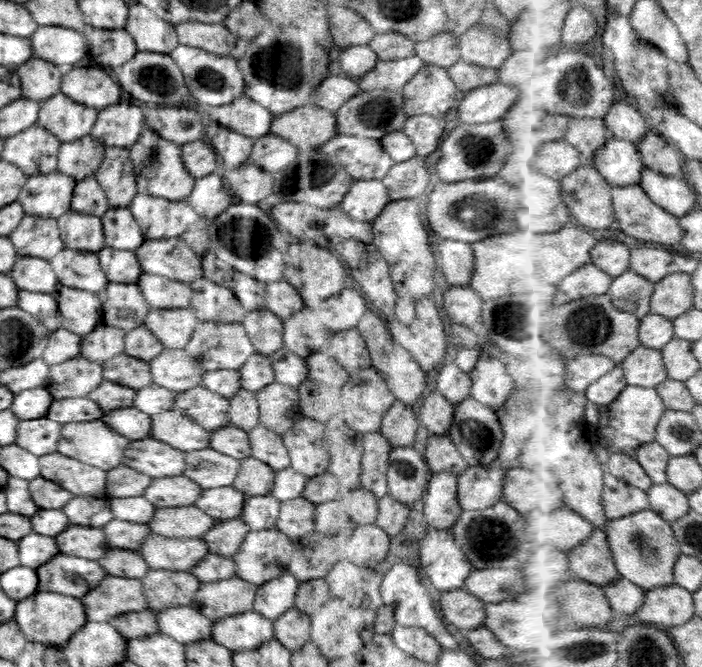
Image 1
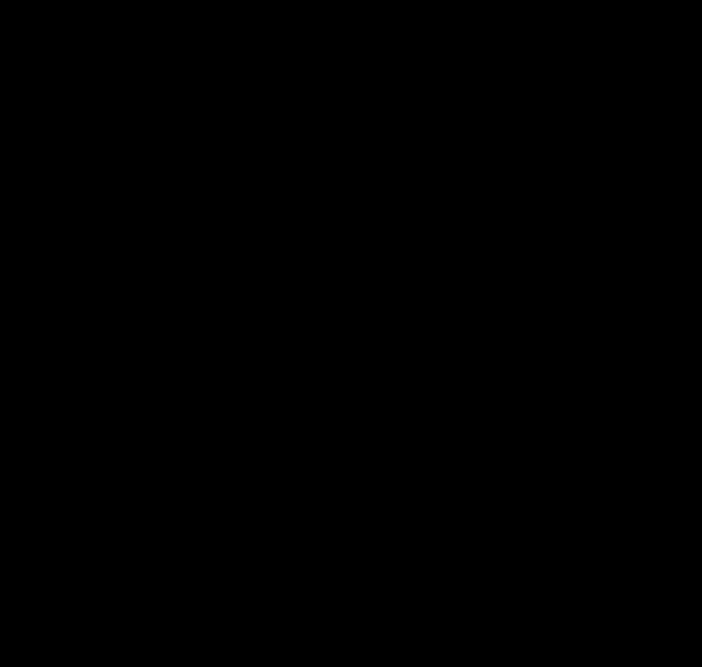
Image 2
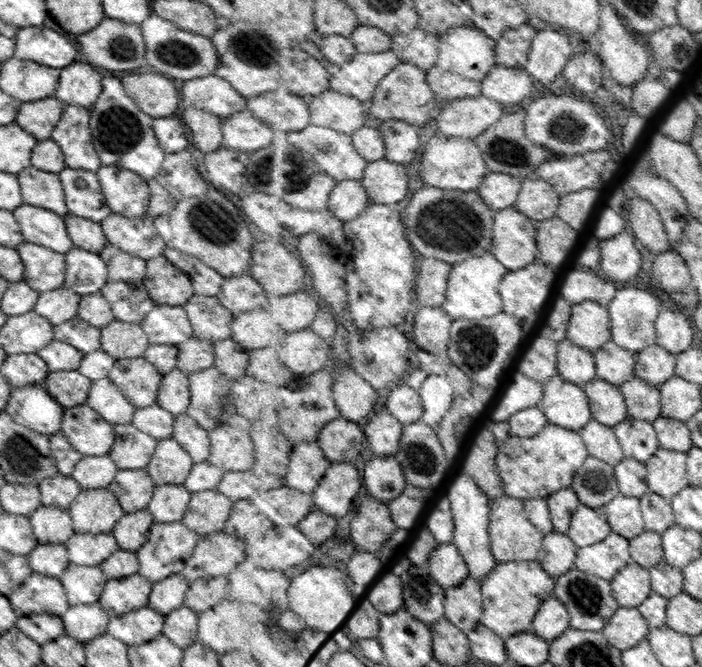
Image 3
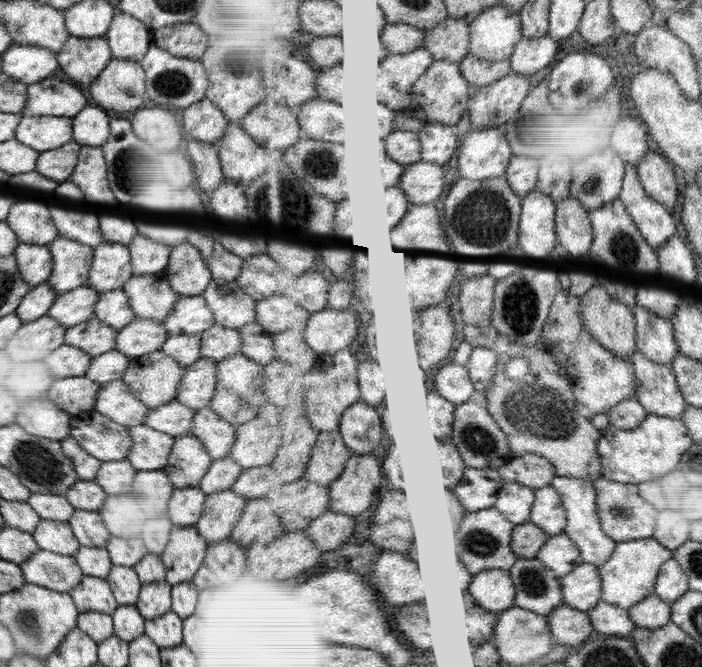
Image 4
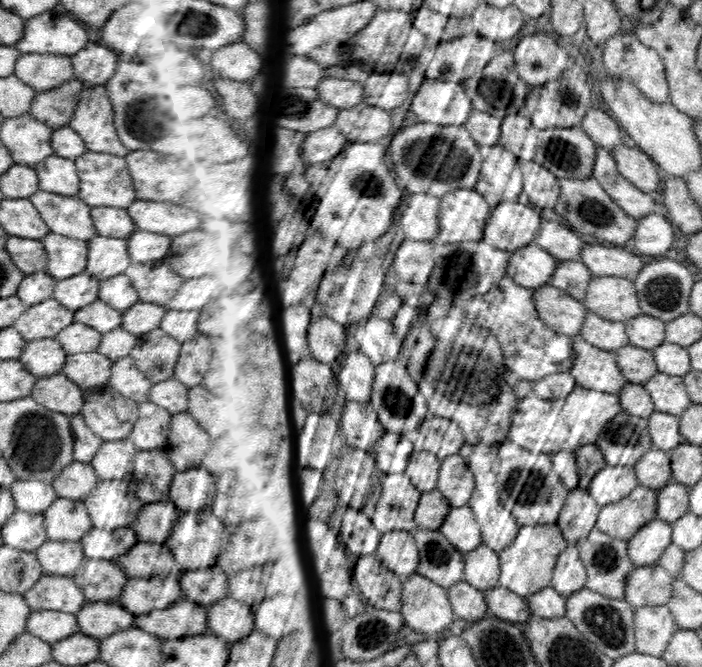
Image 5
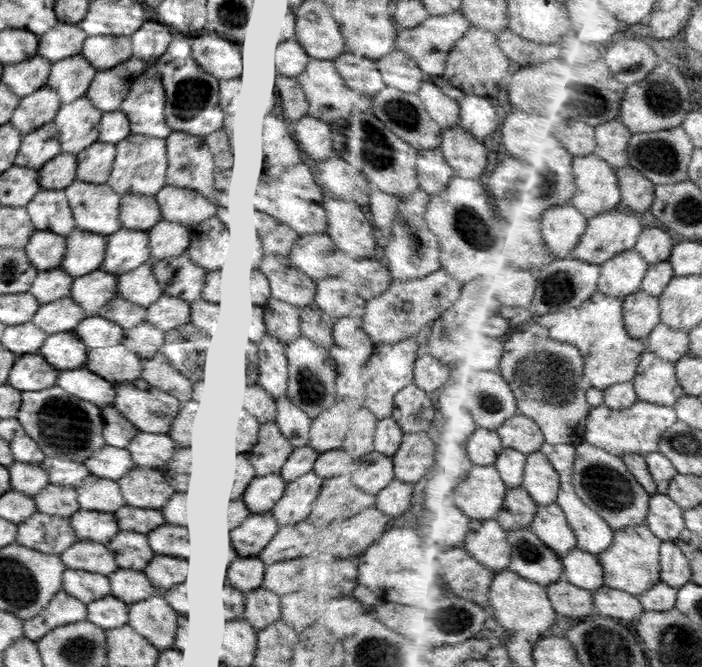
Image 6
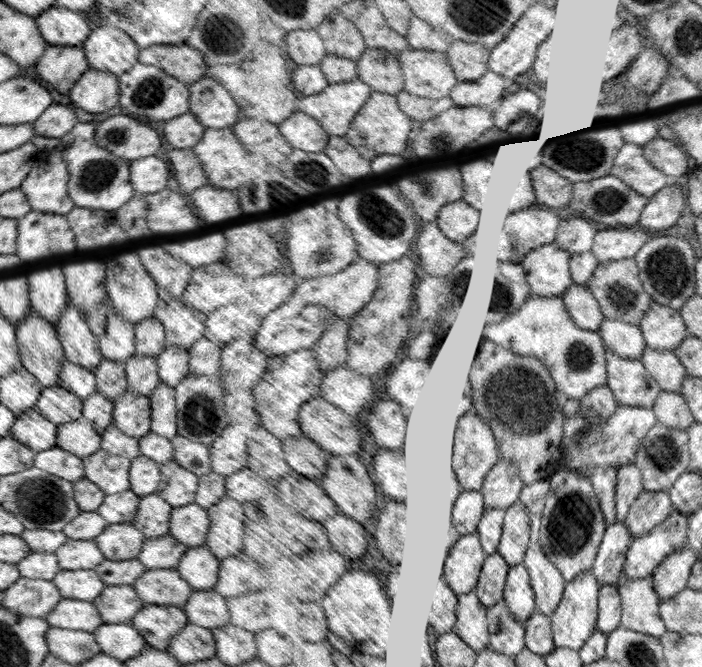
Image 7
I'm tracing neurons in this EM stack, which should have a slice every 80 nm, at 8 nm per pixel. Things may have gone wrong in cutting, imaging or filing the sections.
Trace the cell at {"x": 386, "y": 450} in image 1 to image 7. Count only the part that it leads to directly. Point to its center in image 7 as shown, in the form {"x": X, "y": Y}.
{"x": 307, "y": 458}

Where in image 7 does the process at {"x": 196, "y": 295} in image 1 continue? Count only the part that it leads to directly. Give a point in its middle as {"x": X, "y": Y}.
{"x": 129, "y": 290}

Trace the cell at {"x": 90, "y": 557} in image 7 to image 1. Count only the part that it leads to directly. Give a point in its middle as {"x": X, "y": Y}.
{"x": 123, "y": 535}

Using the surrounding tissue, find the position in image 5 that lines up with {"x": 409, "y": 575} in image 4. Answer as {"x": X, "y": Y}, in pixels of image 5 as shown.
{"x": 362, "y": 527}

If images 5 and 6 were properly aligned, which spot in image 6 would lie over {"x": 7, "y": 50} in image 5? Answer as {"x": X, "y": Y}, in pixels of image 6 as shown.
{"x": 76, "y": 28}

